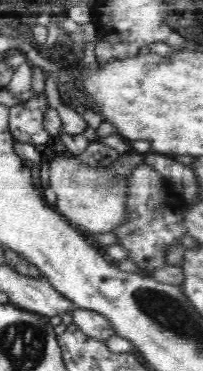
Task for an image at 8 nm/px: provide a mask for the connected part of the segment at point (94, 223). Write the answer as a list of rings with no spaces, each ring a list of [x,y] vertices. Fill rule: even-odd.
[[[70,154],[51,156],[49,162],[50,187],[58,198],[55,207],[73,225],[86,233],[103,234],[124,221],[125,177],[112,176],[106,168],[84,166]]]

